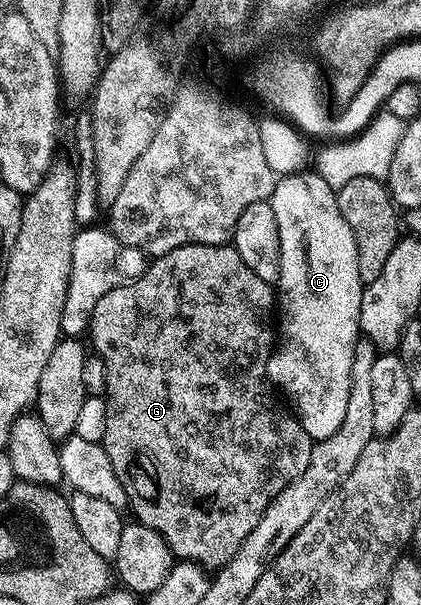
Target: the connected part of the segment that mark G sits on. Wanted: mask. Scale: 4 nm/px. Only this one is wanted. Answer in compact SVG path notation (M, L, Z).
M233 244L176 247L162 257L153 258L134 281L108 291L108 295L96 303L90 316L89 337L93 352L103 360L106 368L104 398L107 418L100 444L112 463L112 471L116 471L116 479L120 479L120 487L124 487L129 512L134 512L133 520L144 527L152 527L152 531L160 534L175 558L193 561L207 571L221 569L232 559L232 555L236 555L236 551L240 551L244 539L252 535L252 527L260 523L264 511L268 511L276 495L280 495L280 491L284 491L284 487L288 487L288 483L292 483L292 479L308 467L315 443L308 431L304 431L297 416L280 400L266 376L268 359L276 344L276 293L271 282L260 279L260 275L256 275L256 271L240 259L240 251L236 251Z

